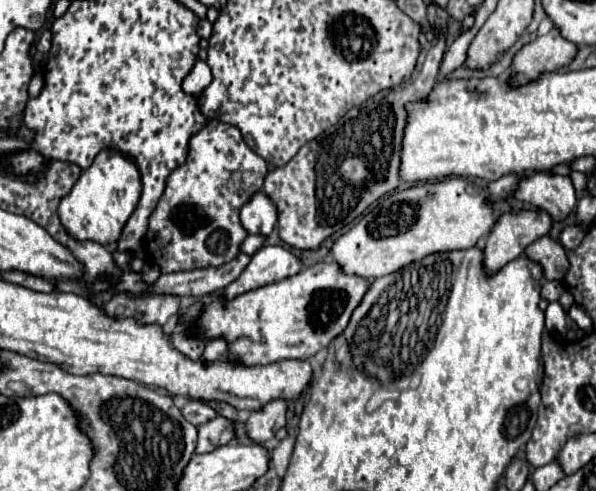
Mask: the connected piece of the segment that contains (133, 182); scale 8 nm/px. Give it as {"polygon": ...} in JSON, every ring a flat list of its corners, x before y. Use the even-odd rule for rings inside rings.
{"polygon":[[105,148,97,154,93,164,81,172,73,190,59,202,59,218,67,232,77,240,95,240,99,244,113,244,119,240,125,222,135,210,141,196,141,174,137,164,119,150]]}

